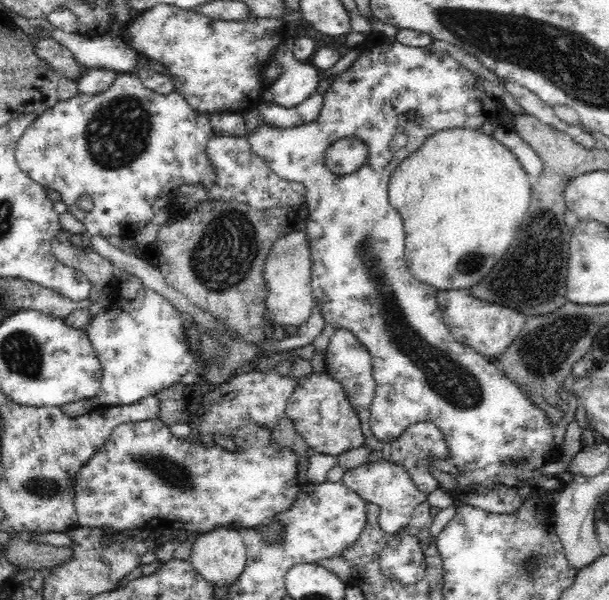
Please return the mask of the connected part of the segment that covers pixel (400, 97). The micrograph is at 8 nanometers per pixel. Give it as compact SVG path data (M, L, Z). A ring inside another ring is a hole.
M372 33L366 37L363 45L360 46L361 54L353 64L341 72L340 75L335 78L335 81L326 90L325 98L323 98L323 106L321 112L316 116L315 120L312 120L307 124L299 124L294 128L275 128L274 126L267 126L264 121L257 126L255 132L246 132L246 136L251 143L251 150L261 159L267 163L267 167L279 176L282 180L287 180L295 183L301 183L306 190L304 202L307 204L308 221L306 226L306 233L308 234L309 244L311 245L311 286L312 295L315 300L319 300L318 304L321 306L321 315L323 320L331 326L331 328L344 328L349 332L352 332L363 346L367 347L367 350L372 356L373 376L376 380L376 391L374 399L370 406L369 424L371 427L372 435L377 440L395 440L399 438L403 431L411 424L415 422L421 422L422 420L431 420L435 425L441 429L445 441L447 441L447 447L449 447L449 458L453 460L454 465L460 470L459 476L454 476L458 482L458 487L455 490L447 490L449 494L453 495L453 498L459 503L465 503L488 512L493 512L501 515L513 514L517 512L520 504L523 501L534 495L537 491L541 492L542 488L535 485L534 480L537 480L543 475L537 472L538 468L549 462L553 462L559 458L560 448L551 448L553 444L553 426L548 416L540 410L536 404L532 404L528 399L527 393L523 391L518 385L511 380L498 366L498 364L492 358L488 358L475 352L471 347L465 346L463 343L456 341L447 325L444 323L442 311L438 305L438 288L431 287L424 282L417 281L412 277L412 274L407 270L408 266L404 257L405 252L405 227L402 216L398 210L395 210L391 206L388 199L388 184L393 172L399 167L399 163L403 162L407 156L412 152L419 150L419 147L425 142L426 138L429 138L431 134L439 132L439 130L447 130L447 128L470 128L471 130L479 130L485 120L494 118L499 114L500 104L497 100L493 100L485 94L479 86L477 86L477 78L463 66L459 65L452 56L440 54L429 47L426 48L414 48L407 47L395 41L393 36L384 36L380 33ZM347 136L356 136L360 138L368 146L368 157L366 163L359 168L356 172L349 175L337 176L325 164L324 153L327 152L327 148L337 142L339 138L347 138ZM407 382L421 382L423 384L421 397L413 401L405 395L405 384ZM507 460L522 460L516 465L507 465Z

